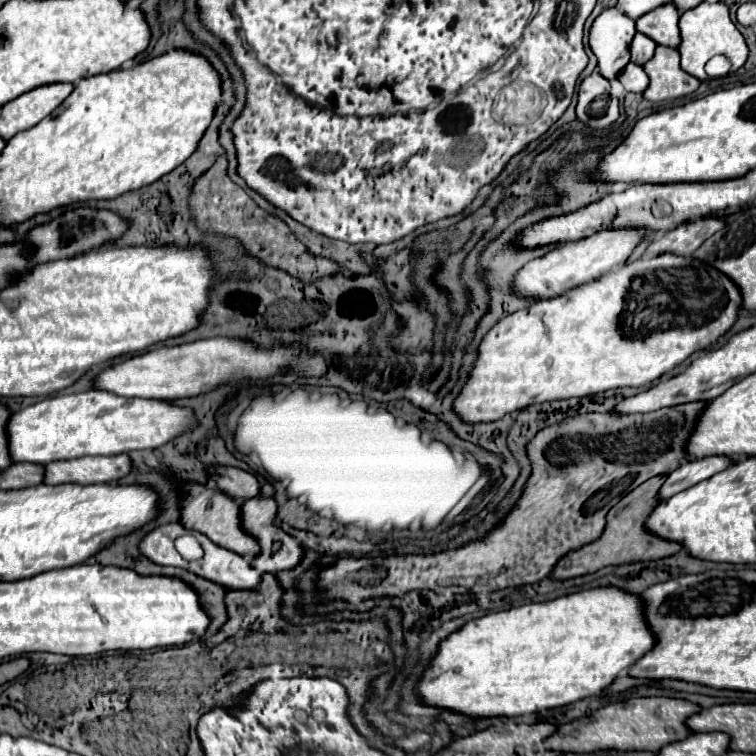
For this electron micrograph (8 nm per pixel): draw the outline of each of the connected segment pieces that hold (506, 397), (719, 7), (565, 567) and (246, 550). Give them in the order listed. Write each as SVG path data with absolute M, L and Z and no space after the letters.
M662 253L656 257L640 257L640 259L636 259L628 265L622 265L622 267L618 267L594 281L578 285L558 297L540 299L540 301L532 303L530 307L520 309L520 311L504 317L500 323L496 323L478 347L478 361L474 363L474 369L470 371L470 379L464 385L460 397L454 401L454 411L468 423L480 423L480 421L488 423L488 421L502 419L506 413L512 413L516 409L524 409L534 403L544 403L544 401L552 401L552 399L582 397L588 393L608 391L608 389L616 389L616 387L640 387L644 383L650 385L652 381L660 379L664 373L668 373L674 367L678 367L680 363L684 363L690 355L714 345L726 331L732 329L732 325L738 319L740 307L742 307L742 293L738 287L734 287L734 281L730 281L730 277L726 277L722 271L714 269L712 265L708 265L704 261L698 261L694 257L682 257L676 253Z
M700 3L696 9L686 11L680 17L680 31L682 31L682 43L678 47L680 55L682 55L682 69L694 77L698 77L700 81L706 81L708 75L704 71L704 65L710 57L724 53L732 59L732 73L738 71L746 59L748 59L748 45L746 39L742 37L742 33L738 31L738 27L734 25L734 21L730 19L728 7L724 3Z
M662 475L652 477L650 481L644 481L642 485L638 485L638 489L634 489L626 497L622 497L622 501L618 501L618 505L614 505L614 509L610 509L610 513L606 515L606 527L604 527L602 535L596 541L580 547L578 551L566 553L556 563L554 577L568 579L568 577L594 573L594 571L602 569L604 565L622 565L622 563L632 563L632 561L662 559L666 555L678 553L682 549L682 543L662 539L646 529L646 519L654 511L654 507L658 505L658 491L660 491L664 479L666 477L662 477Z
M186 483L182 487L182 491L186 493L186 499L182 501L182 521L180 523L186 529L200 531L206 537L210 537L216 545L226 547L230 551L236 551L244 557L252 559L258 555L258 551L260 551L258 539L242 529L242 511L240 511L238 501L234 501L232 497L228 497L226 493L218 491L212 485L206 487L206 485L198 485L198 483Z

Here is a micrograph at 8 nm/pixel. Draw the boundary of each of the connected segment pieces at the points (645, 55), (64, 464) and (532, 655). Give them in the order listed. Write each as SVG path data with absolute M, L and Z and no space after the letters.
M636 33L632 43L630 43L630 53L632 53L632 61L638 65L644 65L646 61L650 61L650 57L654 57L654 49L656 43L650 41L650 37Z
M130 455L118 457L78 457L78 461L54 461L46 465L44 483L112 483L130 473Z
M594 587L594 589L586 589L586 591L576 591L552 601L542 601L542 603L528 603L528 605L520 605L520 607L512 607L512 609L504 609L504 611L496 611L496 613L488 613L484 617L472 619L468 621L460 631L452 633L448 639L444 639L440 643L438 655L432 659L430 667L426 669L418 693L422 697L424 703L428 705L436 705L436 707L446 707L446 709L454 709L454 711L462 711L466 715L472 717L500 717L500 715L524 715L524 713L536 713L540 709L552 709L552 707L560 707L590 695L596 695L598 691L606 689L626 667L634 665L634 661L638 661L638 657L646 655L650 649L654 647L654 633L650 633L650 625L646 625L646 621L642 621L642 597L618 587Z

